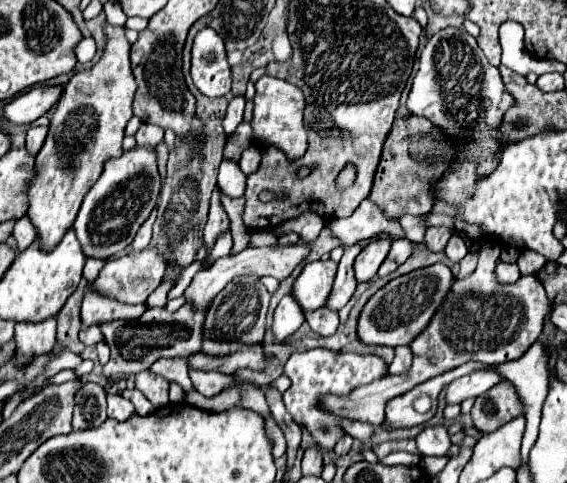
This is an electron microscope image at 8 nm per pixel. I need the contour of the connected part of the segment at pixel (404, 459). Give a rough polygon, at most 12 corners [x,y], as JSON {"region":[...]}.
{"region":[[393,452],[383,458],[384,465],[416,466],[421,457]]}

